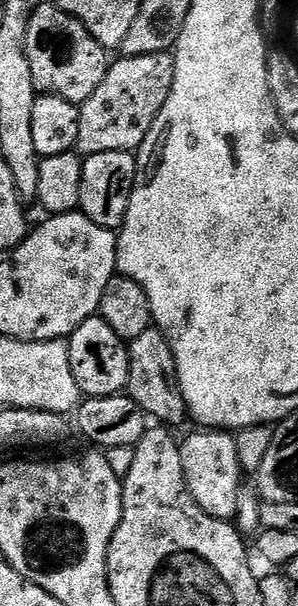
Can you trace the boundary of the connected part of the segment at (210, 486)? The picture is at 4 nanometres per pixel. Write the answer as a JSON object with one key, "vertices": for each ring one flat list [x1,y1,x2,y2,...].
{"vertices":[[197,428,194,431,194,434,186,436,185,442,183,438,180,443,187,488,199,504,199,508,207,512,207,516,226,520,236,519,237,505,243,493,243,471,238,453,235,452,235,437,224,430]]}

